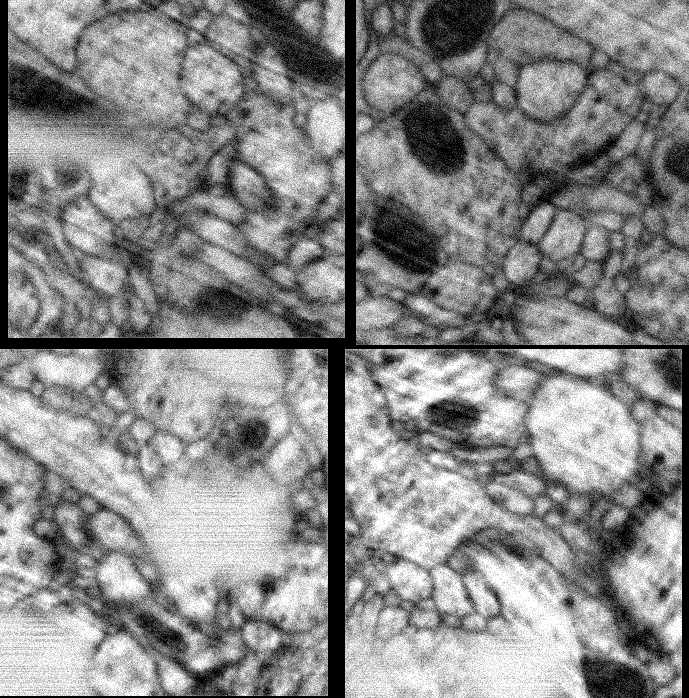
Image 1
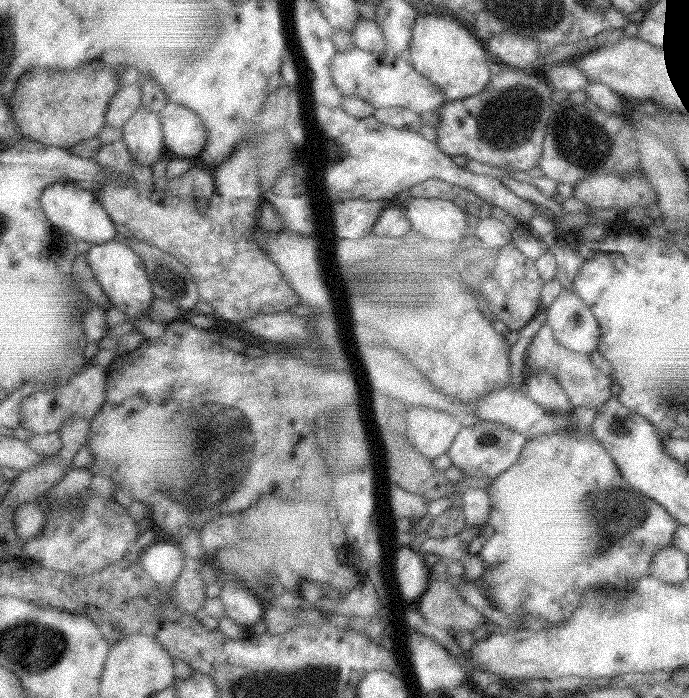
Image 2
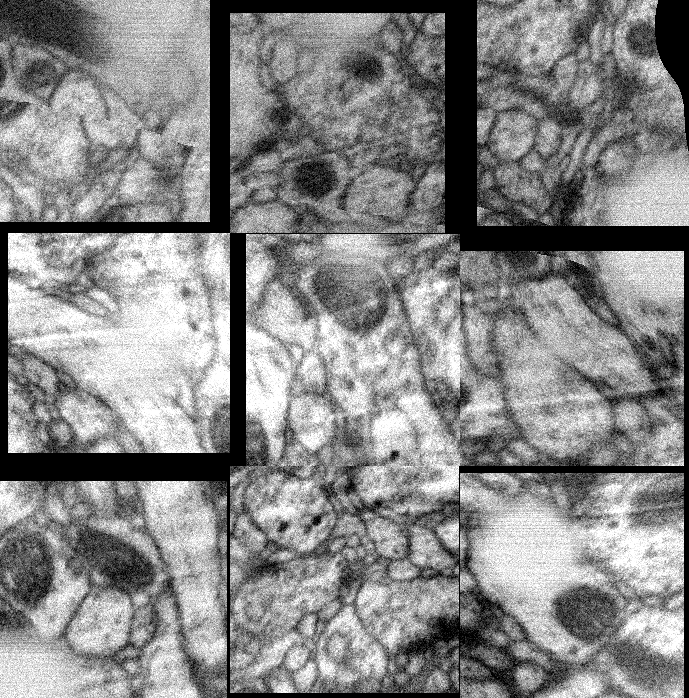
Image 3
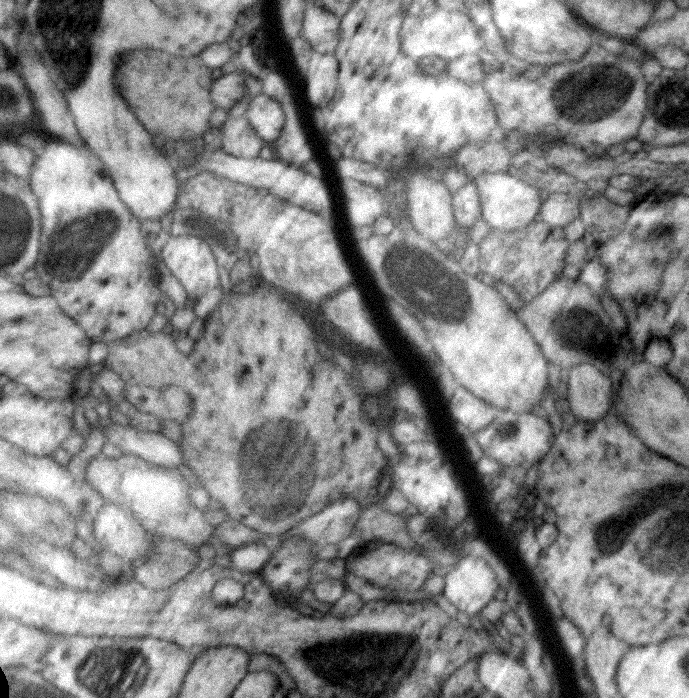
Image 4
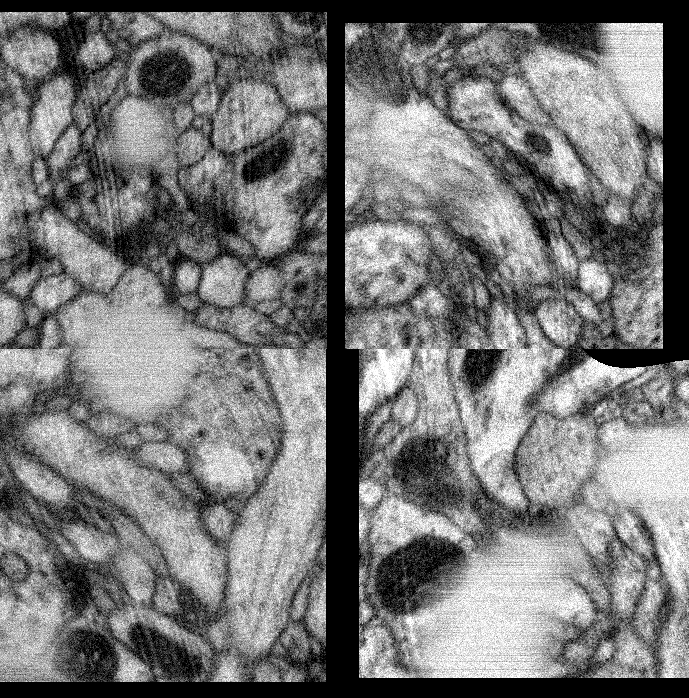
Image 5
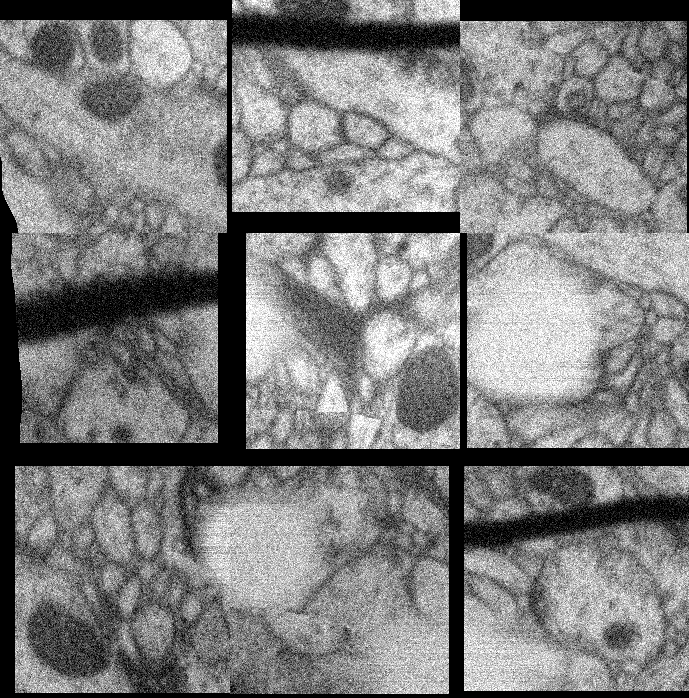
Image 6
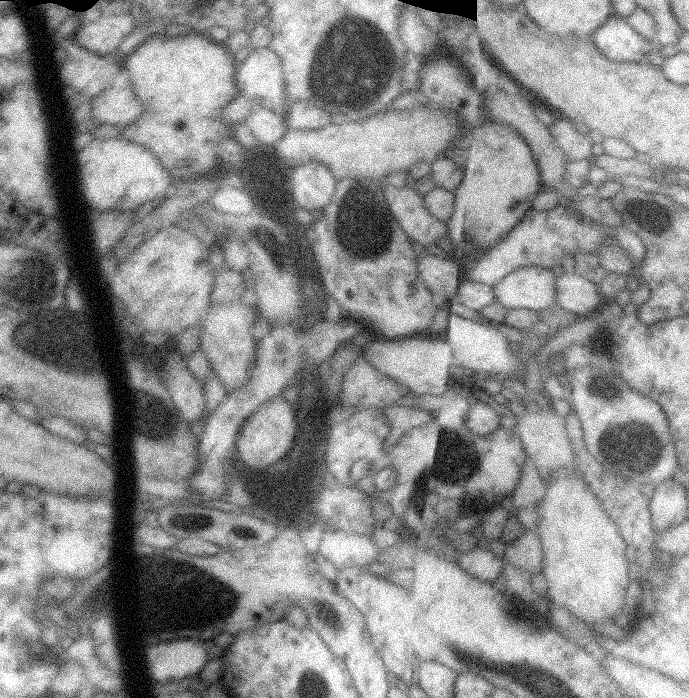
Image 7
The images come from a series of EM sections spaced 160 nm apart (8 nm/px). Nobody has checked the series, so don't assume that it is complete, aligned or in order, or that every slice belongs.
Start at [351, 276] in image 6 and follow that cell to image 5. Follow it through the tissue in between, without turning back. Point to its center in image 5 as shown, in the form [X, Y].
[52, 114]

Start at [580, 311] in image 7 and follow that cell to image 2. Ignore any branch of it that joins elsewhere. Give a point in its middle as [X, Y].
[492, 233]

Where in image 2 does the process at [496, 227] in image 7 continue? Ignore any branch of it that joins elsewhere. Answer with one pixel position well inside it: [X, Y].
[443, 53]

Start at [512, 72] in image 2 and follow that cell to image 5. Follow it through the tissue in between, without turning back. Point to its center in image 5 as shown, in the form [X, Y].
[271, 187]

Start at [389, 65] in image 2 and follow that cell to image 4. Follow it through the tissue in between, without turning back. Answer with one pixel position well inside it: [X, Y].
[448, 35]

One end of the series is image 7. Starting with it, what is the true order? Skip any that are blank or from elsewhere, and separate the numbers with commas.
7, 6, 1, 3, 5, 4, 2

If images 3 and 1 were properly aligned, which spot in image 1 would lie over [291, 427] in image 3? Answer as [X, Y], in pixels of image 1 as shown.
[254, 476]

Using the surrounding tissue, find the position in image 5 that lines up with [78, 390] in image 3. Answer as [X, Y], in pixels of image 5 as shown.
[116, 528]

